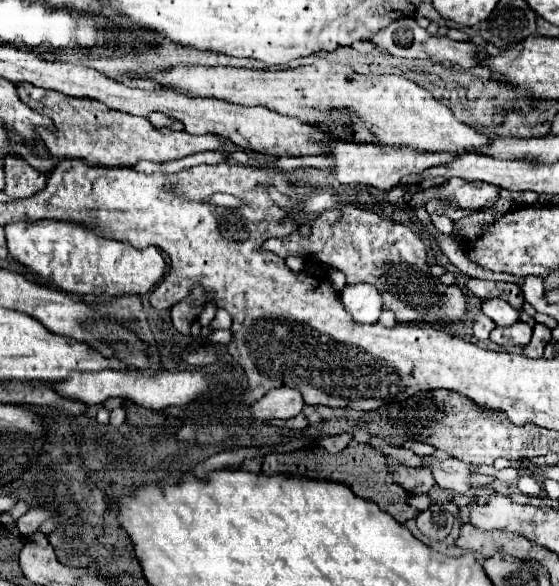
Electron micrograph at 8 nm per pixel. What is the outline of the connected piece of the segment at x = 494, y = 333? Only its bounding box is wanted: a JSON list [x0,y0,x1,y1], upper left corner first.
[491,322,531,346]

